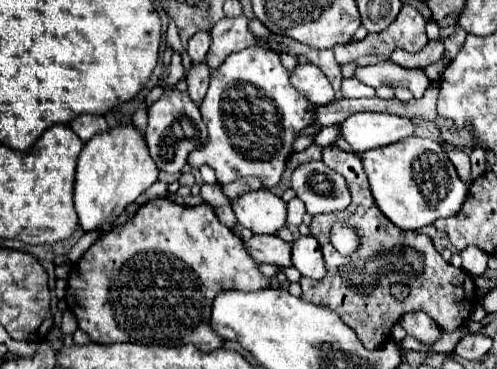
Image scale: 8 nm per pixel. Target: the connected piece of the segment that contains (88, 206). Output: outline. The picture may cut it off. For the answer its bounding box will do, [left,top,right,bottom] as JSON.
[75,124,159,232]

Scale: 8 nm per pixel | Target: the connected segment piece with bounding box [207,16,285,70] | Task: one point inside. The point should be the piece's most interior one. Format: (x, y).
(229, 34)

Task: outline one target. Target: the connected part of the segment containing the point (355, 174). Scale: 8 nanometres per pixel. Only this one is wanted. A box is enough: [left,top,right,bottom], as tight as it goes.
[301,146,477,350]

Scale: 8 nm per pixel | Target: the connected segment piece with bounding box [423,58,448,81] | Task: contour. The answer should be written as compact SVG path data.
M442 58L441 60L430 64L426 68L424 68L424 73L431 81L438 81L441 78L441 75L445 68L448 65L448 61L445 60L445 58Z

